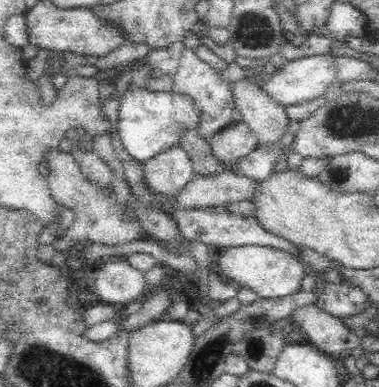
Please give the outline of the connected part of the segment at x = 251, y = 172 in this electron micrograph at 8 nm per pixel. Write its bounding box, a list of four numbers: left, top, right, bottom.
[231,121,301,182]

